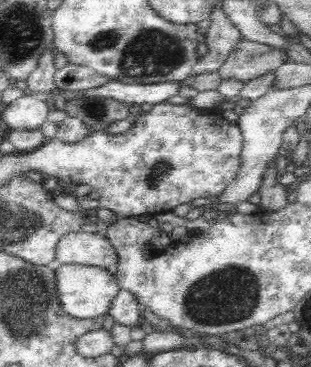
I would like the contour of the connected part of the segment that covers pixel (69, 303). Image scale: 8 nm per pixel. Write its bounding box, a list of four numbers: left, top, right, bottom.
[56,265,122,319]

